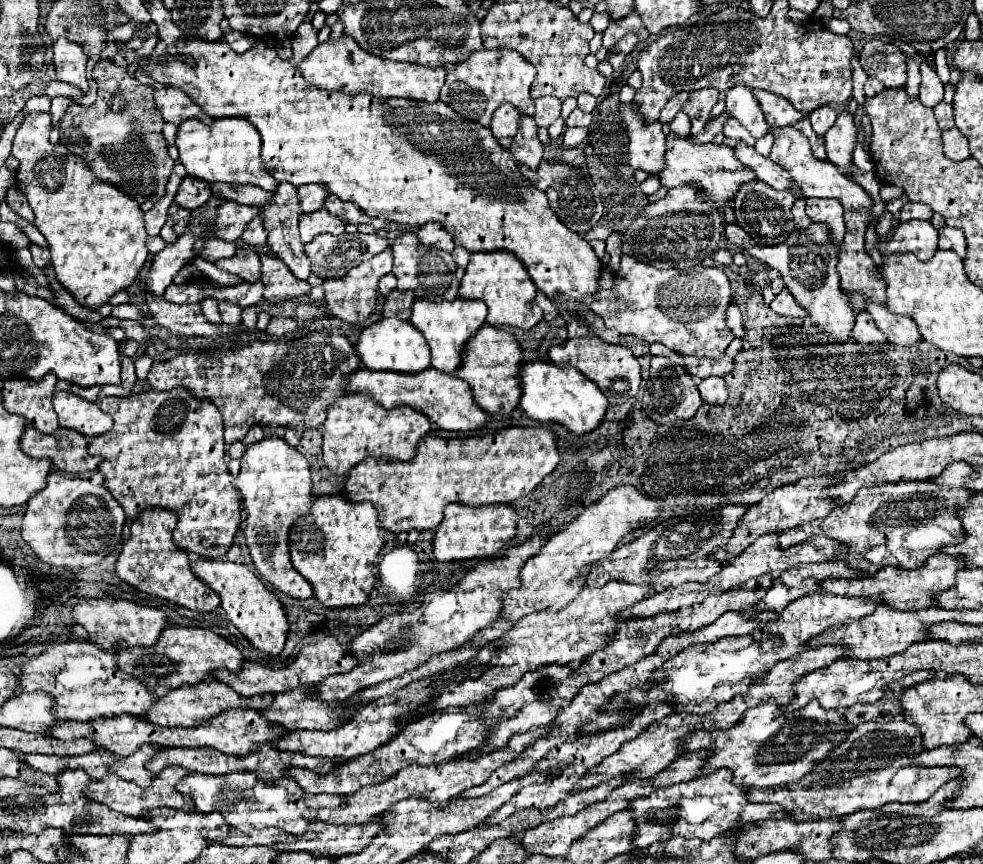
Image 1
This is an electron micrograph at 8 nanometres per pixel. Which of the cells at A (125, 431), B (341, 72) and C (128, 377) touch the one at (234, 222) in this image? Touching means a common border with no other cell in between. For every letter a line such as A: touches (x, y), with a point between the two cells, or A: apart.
A: apart
B: apart
C: apart

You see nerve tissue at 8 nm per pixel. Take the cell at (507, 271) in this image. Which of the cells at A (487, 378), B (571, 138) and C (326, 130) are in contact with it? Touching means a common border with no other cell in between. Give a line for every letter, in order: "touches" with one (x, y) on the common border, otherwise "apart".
A: touches (493, 324)
B: apart
C: touches (513, 255)

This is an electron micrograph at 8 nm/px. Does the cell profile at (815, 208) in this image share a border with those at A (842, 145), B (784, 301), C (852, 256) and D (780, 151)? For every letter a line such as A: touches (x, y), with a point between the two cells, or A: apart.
A: apart
B: apart
C: touches (844, 226)
D: touches (828, 197)

